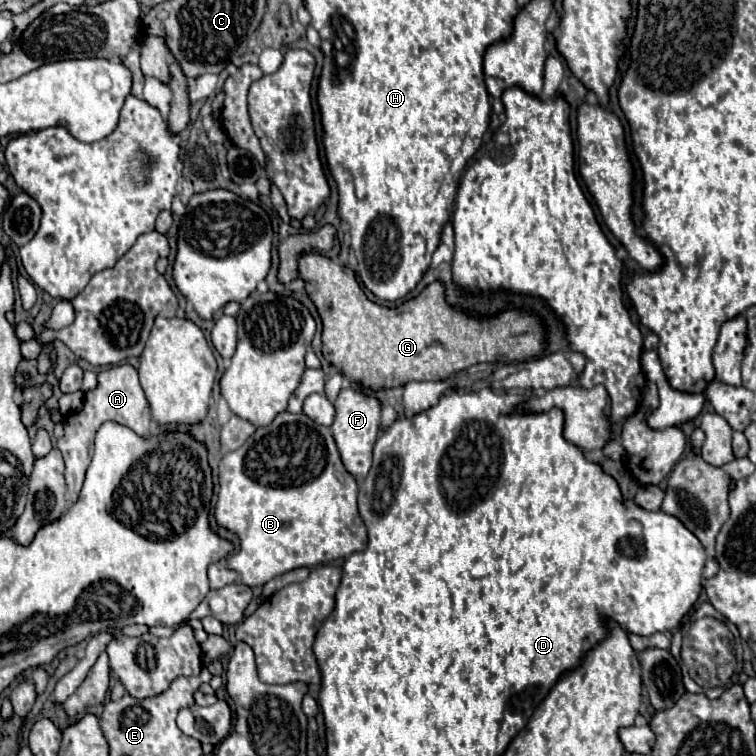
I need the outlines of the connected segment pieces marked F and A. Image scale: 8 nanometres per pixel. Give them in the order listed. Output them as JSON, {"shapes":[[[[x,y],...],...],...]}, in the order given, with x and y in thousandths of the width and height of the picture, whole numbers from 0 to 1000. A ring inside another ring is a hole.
{"shapes":[[[[462,511],[448,519],[448,526],[443,529],[443,542],[446,542],[446,548],[443,548],[443,558],[438,563],[438,571],[440,571],[446,593],[451,598],[451,608],[467,630],[483,632],[491,619],[491,598],[493,598],[493,587],[501,574],[504,532],[499,526],[485,524],[478,516],[470,516]]],[[[155,481],[144,489],[131,492],[128,497],[128,511],[112,521],[112,534],[110,542],[102,548],[94,548],[86,553],[86,574],[83,579],[75,582],[75,593],[83,601],[86,608],[86,638],[89,638],[89,664],[99,664],[112,632],[112,622],[120,611],[123,603],[123,579],[128,566],[142,558],[152,556],[157,561],[171,563],[181,574],[197,577],[197,563],[200,563],[200,550],[197,550],[197,532],[192,529],[192,519],[184,508],[181,489],[173,481]]]]}

